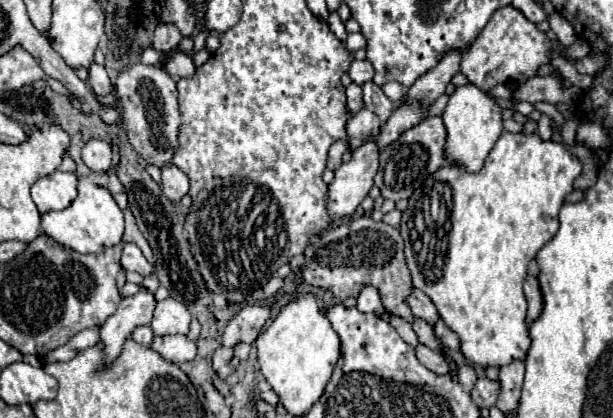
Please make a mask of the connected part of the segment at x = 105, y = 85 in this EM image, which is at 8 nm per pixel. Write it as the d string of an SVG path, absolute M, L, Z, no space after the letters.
M92 62L92 66L88 68L88 82L98 96L108 96L112 92L112 82L110 82L104 66L100 66L100 64Z

